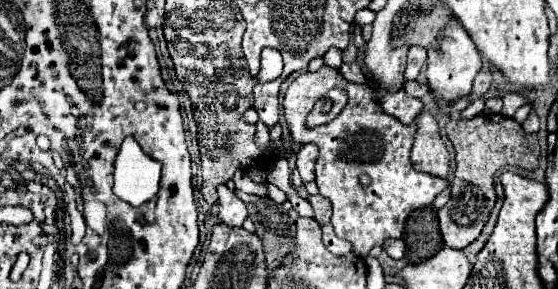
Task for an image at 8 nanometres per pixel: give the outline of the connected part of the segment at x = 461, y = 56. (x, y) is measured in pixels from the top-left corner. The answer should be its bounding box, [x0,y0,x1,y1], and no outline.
[428,18,482,102]

